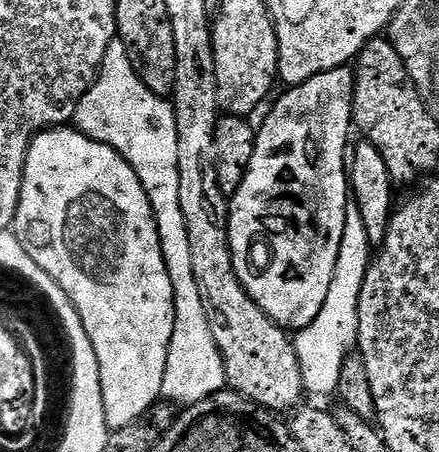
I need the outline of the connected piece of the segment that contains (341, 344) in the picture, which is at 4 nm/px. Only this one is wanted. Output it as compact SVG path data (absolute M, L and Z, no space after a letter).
M354 201L348 202L345 213L345 233L341 237L341 253L337 253L337 269L333 273L333 285L329 285L329 297L325 297L325 305L321 305L321 313L294 336L295 352L299 358L299 368L304 388L315 395L334 396L339 390L341 369L349 352L356 346L359 337L359 298L361 285L365 281L365 273L373 258L373 244L369 241L369 233L365 233L365 221L361 221L361 213Z

